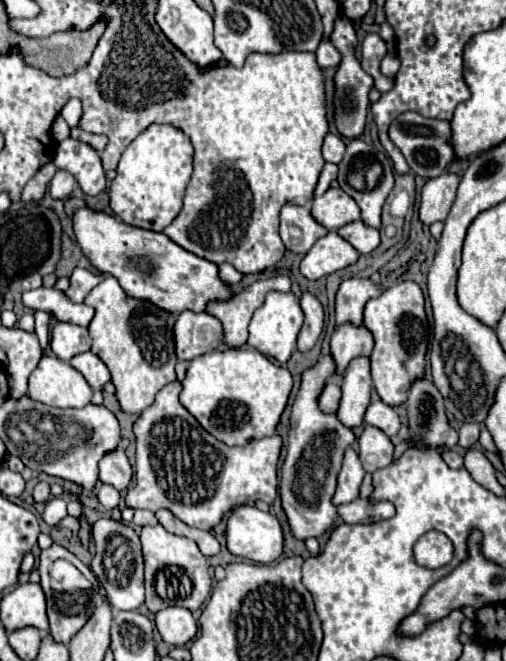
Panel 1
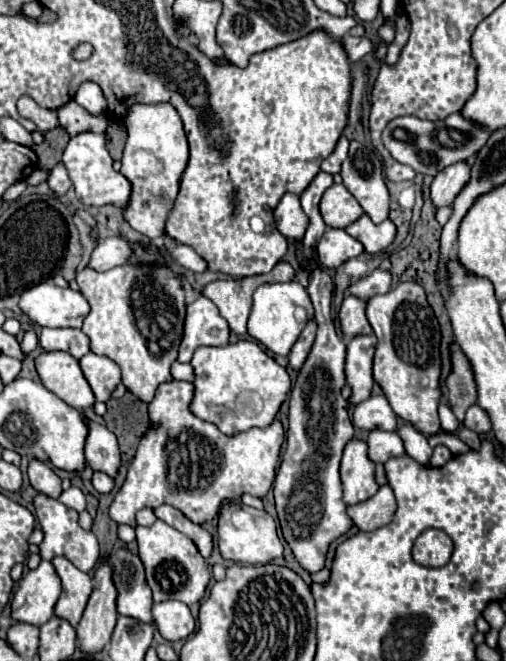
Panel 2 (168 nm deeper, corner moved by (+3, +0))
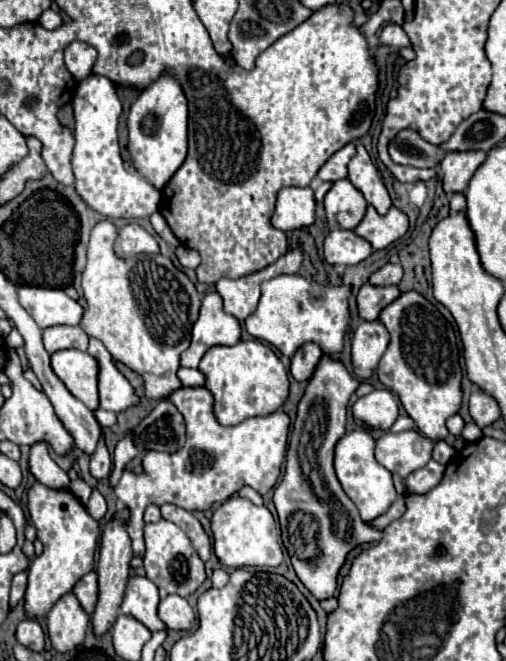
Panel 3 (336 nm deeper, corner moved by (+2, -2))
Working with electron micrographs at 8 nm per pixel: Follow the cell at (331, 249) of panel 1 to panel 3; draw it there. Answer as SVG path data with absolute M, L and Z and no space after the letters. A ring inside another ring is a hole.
M331 230L325 238L325 262L335 266L351 266L351 264L359 264L361 260L365 260L367 256L371 256L373 248L371 244L357 236L353 230Z

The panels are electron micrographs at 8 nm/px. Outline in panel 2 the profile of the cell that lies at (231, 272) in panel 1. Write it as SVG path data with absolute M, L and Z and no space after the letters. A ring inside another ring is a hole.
M162 236L162 238L164 238L164 248L172 254L172 258L174 258L180 266L184 266L184 268L188 268L188 270L192 270L192 272L206 272L206 270L208 270L206 260L202 260L192 248L182 246L182 244L176 244L176 242L172 242L168 236Z

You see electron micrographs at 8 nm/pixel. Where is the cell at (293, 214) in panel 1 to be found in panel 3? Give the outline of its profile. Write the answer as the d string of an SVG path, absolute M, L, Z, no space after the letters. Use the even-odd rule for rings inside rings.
M289 186L279 190L277 208L271 224L283 232L311 226L315 222L315 198L309 186L297 188Z

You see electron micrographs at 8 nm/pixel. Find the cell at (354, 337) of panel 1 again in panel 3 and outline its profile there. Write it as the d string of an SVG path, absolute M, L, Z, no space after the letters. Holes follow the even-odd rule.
M373 284L361 286L357 294L359 318L375 320L385 306L389 306L393 300L399 298L399 294L401 294L399 286L373 286Z

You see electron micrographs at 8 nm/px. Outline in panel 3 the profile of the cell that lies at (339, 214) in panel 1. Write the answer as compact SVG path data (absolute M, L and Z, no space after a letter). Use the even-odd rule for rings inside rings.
M347 178L333 182L331 190L325 194L325 212L331 230L353 230L363 220L365 208L367 202L363 194Z

